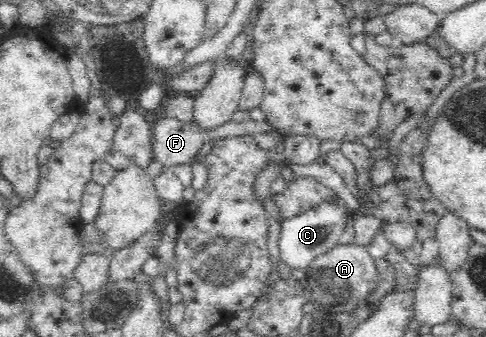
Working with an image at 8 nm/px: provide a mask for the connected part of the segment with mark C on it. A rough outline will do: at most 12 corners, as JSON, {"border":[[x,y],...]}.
{"border":[[324,203],[282,220],[278,264],[308,271],[346,219]]}

